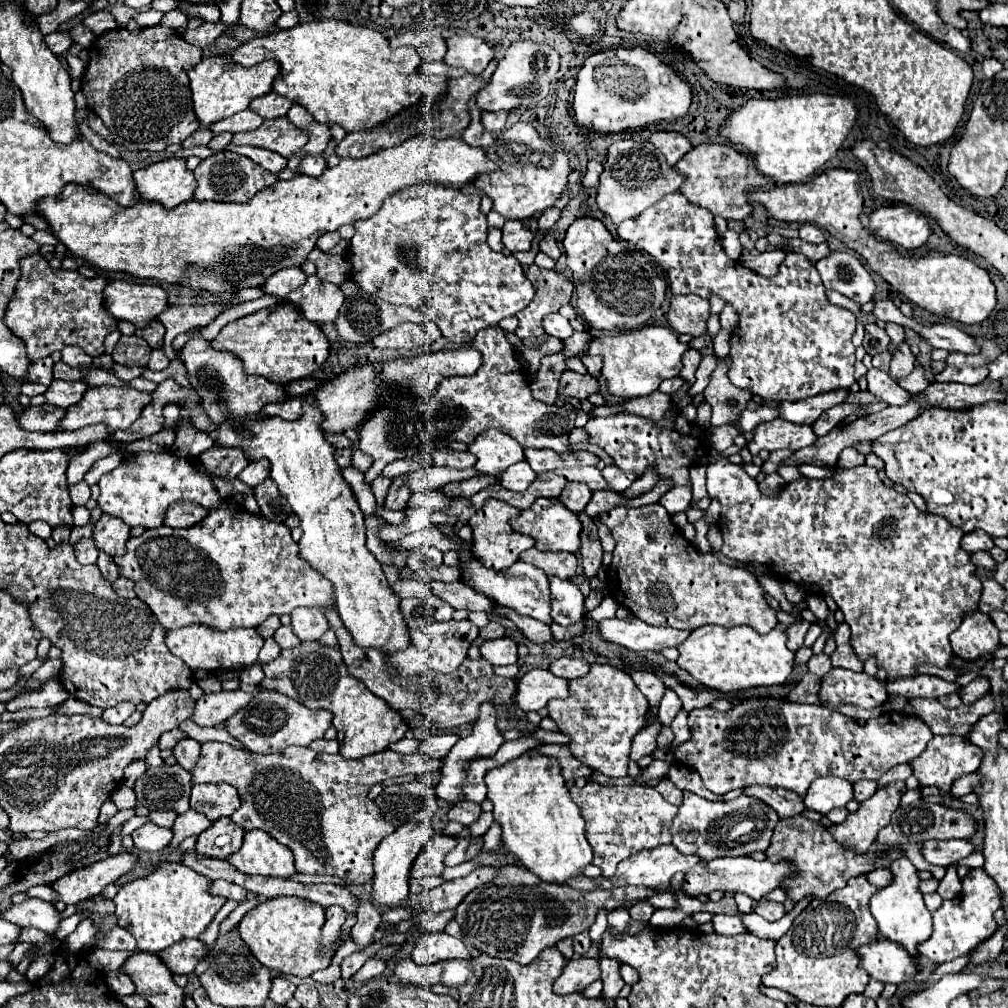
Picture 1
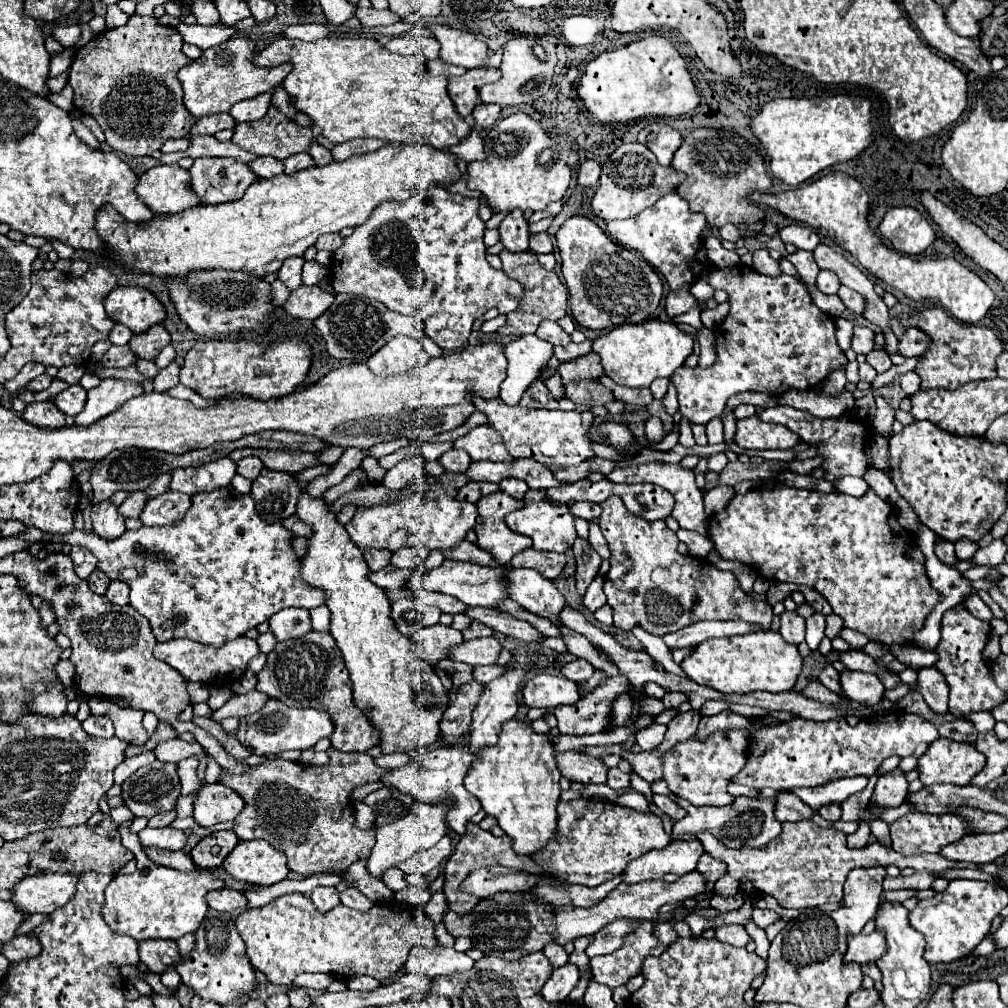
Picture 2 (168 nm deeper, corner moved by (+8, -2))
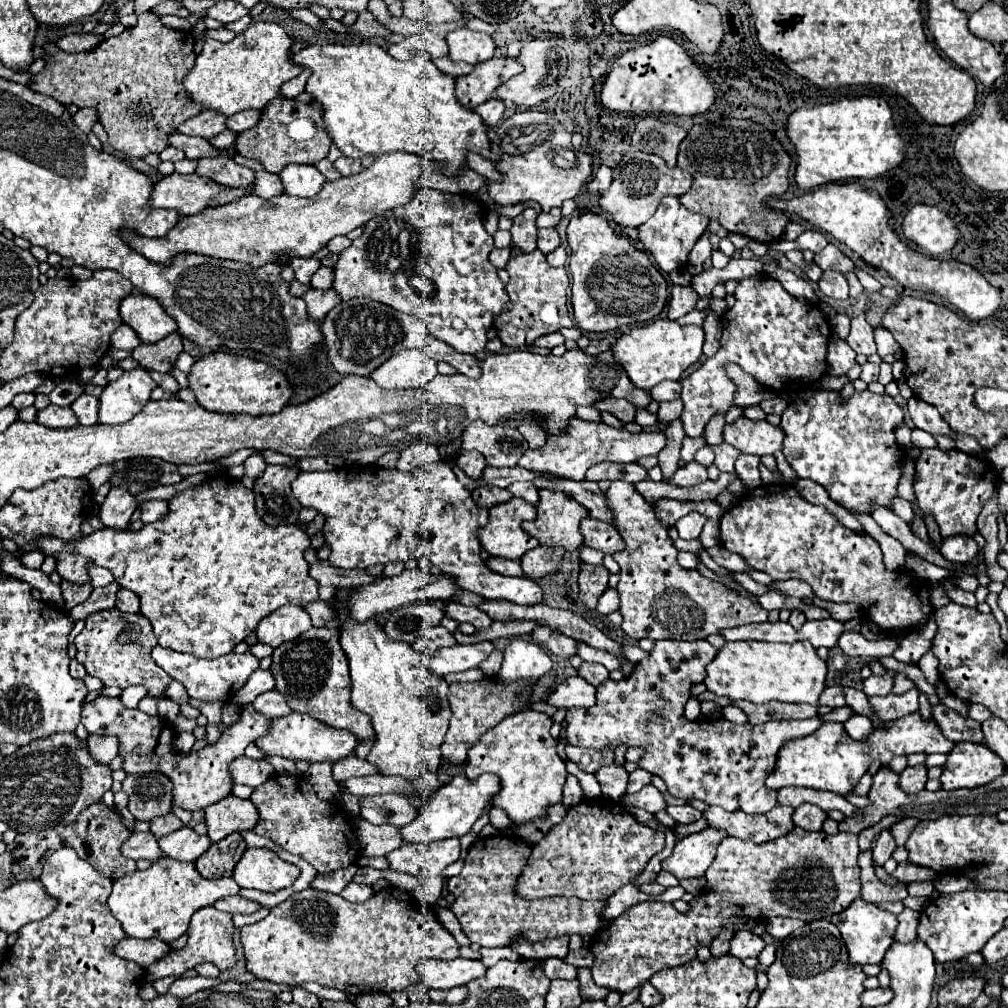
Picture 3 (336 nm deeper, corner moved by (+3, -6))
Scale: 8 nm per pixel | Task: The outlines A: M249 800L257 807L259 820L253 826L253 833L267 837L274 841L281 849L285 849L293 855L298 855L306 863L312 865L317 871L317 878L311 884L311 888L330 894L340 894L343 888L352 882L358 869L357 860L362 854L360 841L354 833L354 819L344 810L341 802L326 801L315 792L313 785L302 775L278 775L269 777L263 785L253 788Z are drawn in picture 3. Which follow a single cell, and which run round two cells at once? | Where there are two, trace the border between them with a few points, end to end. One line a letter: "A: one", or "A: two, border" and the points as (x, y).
A: two, border (356, 864), (349, 864), (340, 869), (318, 874)

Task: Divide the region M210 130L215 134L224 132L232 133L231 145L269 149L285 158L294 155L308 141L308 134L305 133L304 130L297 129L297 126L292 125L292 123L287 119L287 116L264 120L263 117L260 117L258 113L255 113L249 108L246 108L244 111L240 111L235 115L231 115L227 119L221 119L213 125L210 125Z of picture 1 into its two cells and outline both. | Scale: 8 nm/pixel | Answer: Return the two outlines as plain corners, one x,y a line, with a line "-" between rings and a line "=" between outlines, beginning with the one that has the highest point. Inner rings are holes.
246,108
244,111
240,111
235,115
231,115
227,119
221,119
220,121
210,125
210,130
215,134
229,132
247,132
255,131
257,127
265,124
263,117
260,117
258,113
252,111
252,109
=
285,117
265,119
255,131
233,133
231,145
260,147
289,158
306,144
308,134

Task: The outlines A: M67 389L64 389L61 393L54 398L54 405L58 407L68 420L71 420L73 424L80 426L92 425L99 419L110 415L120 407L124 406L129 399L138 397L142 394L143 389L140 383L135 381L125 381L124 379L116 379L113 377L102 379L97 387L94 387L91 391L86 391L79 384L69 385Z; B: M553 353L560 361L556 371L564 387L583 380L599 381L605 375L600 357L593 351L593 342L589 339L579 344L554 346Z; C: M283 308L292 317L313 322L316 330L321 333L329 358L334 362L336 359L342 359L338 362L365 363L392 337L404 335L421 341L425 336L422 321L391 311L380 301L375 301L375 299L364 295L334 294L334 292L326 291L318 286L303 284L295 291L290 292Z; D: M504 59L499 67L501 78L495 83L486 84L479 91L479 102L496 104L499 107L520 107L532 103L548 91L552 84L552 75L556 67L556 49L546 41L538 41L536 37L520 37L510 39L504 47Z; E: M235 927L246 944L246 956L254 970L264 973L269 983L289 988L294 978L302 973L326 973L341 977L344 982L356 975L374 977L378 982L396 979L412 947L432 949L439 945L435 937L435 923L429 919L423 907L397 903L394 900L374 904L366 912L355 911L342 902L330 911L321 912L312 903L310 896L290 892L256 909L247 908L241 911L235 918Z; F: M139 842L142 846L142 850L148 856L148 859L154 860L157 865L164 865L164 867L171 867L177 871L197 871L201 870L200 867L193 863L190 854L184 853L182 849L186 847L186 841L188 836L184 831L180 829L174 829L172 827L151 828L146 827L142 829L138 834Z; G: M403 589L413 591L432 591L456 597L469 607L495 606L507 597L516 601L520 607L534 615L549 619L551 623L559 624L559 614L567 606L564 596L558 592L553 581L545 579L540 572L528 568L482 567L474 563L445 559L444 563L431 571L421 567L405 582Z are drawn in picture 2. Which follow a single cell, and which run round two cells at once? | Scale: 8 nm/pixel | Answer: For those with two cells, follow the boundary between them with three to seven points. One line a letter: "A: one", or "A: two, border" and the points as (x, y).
A: two, border (87, 391), (83, 408), (71, 420)
B: two, border (592, 350), (576, 358), (560, 362)
C: two, border (335, 294), (332, 302), (313, 322)
D: one
E: one
F: two, border (142, 846), (151, 845), (181, 851)
G: two, border (508, 567), (502, 574), (507, 583), (506, 594), (508, 596)

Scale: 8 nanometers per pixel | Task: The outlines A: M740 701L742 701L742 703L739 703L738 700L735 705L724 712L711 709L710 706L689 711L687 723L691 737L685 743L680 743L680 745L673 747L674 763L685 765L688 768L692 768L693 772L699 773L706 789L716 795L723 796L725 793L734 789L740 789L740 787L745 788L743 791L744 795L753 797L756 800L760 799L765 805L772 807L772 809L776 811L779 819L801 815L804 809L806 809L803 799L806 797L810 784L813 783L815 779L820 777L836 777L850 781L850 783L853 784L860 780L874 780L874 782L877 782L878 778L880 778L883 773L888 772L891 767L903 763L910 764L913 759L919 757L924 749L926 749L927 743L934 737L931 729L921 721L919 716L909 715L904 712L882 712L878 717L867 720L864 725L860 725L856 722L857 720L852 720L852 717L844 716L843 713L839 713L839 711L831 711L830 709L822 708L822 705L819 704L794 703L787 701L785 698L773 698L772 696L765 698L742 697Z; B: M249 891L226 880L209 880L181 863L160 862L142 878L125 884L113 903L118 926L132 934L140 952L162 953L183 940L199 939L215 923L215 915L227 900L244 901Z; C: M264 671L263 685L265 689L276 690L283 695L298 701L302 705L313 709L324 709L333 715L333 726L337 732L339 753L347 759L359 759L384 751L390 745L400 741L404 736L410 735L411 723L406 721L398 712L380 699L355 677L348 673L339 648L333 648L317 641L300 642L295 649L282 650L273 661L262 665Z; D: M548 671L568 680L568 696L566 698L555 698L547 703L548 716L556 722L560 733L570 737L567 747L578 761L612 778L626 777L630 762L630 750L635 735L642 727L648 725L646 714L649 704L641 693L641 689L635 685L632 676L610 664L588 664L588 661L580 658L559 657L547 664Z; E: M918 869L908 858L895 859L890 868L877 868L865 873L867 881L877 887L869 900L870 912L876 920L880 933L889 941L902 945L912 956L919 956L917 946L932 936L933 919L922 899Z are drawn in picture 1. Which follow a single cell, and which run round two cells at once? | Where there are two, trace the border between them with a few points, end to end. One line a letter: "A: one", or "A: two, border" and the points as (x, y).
A: two, border (745, 788), (752, 784), (787, 788), (795, 792), (802, 800)
B: two, border (211, 880), (208, 890), (214, 895), (227, 899)
C: one
D: two, border (590, 664), (589, 669), (584, 674), (571, 678), (568, 681)
E: two, border (889, 868), (890, 880), (887, 884), (877, 888)

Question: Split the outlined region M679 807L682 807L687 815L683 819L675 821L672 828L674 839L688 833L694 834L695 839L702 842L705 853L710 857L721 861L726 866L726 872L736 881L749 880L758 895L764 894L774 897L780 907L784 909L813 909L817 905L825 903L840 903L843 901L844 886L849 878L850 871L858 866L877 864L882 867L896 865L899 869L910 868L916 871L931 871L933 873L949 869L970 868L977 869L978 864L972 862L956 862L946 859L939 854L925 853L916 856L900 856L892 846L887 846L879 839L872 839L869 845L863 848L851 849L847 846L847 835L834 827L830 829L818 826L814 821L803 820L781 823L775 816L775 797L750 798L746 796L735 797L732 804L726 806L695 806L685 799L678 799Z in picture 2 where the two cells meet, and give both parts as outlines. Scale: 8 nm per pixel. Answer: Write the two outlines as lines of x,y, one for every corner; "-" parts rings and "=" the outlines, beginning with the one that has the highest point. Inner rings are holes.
738,796
735,797
732,804
726,806
695,806
685,799
678,799
677,803
687,812
687,815
673,823
672,835
674,839
688,833
695,834
700,831
709,831
721,842
724,842
724,846
728,848
760,848
778,837
781,832
781,822
775,816
775,797
759,797
759,799
756,799
=
803,820
781,823
778,837
760,848
742,847
731,849
709,831
695,833
695,839
702,842
705,853
721,861
726,866
726,872
736,881
749,880
758,895
774,897
784,909
813,909
825,903
840,903
843,901
844,886
850,871
858,866
877,864
882,867
896,865
899,869
910,868
916,871
931,871
933,873
949,869
977,869
978,864
972,862
956,862
939,854
925,853
916,856
900,856
892,846
887,846
879,839
872,839
863,848
851,849
847,846
847,835
834,827
830,829
818,826
814,821

